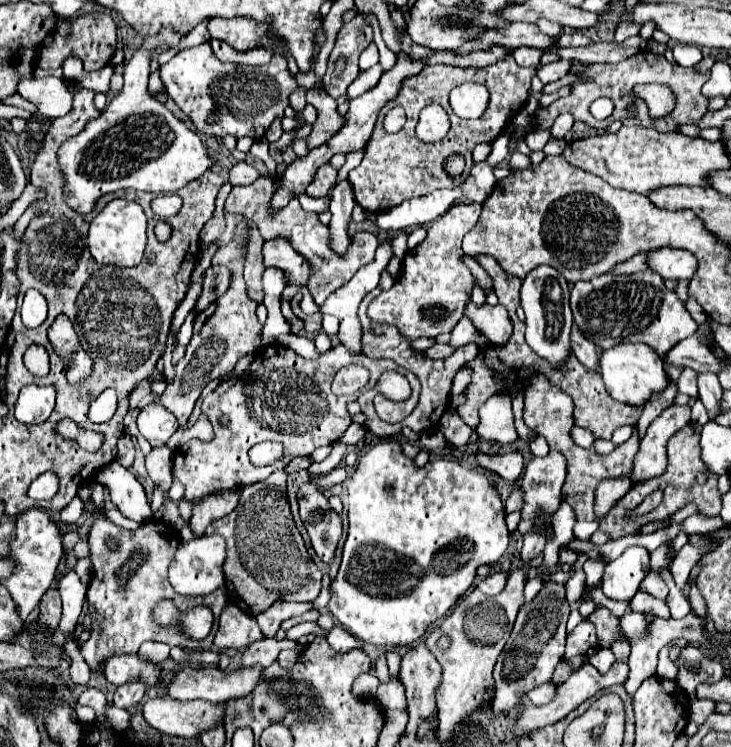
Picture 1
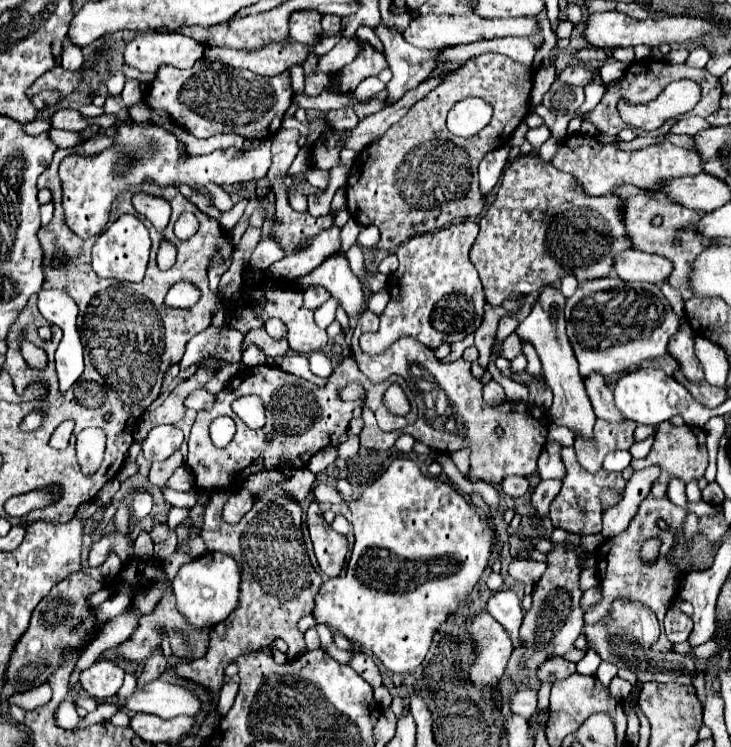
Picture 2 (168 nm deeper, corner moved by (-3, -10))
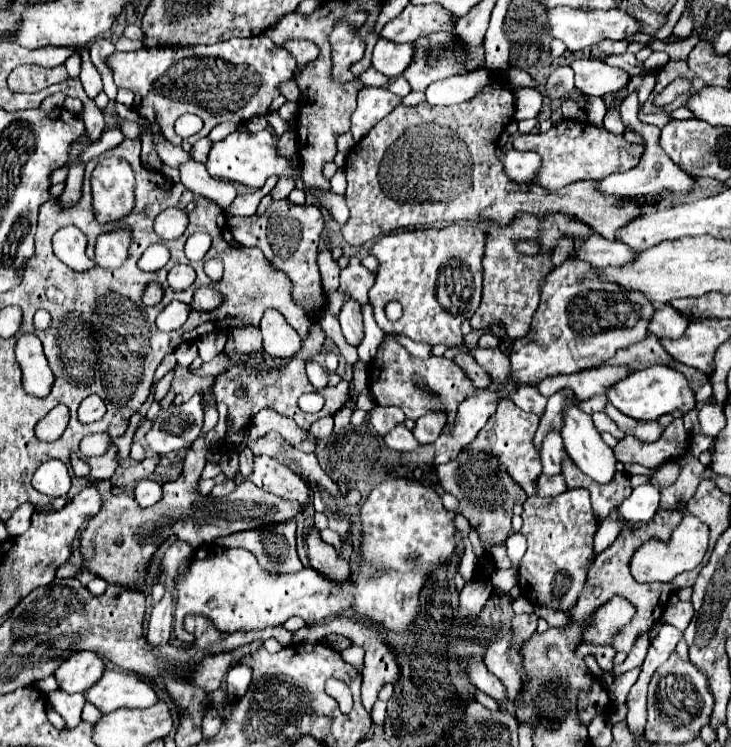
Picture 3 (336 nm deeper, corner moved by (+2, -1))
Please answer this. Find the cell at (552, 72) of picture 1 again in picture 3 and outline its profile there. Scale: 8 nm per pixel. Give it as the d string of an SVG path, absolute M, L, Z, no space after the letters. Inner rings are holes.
M576 59L570 67L576 73L574 85L584 95L604 97L612 91L626 87L626 83L628 83L626 71L622 71L618 67L610 67L600 59Z

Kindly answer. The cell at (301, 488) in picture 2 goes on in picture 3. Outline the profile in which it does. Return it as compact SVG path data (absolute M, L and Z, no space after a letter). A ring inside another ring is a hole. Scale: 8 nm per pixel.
M202 397L202 404L204 407L202 435L188 449L182 475L176 481L164 485L164 497L160 503L148 509L140 509L134 497L124 495L124 493L114 495L109 480L96 483L96 489L104 497L104 507L98 515L94 515L88 521L86 529L80 533L80 555L82 555L86 571L104 579L106 583L132 587L132 591L144 593L150 561L156 549L170 535L180 537L186 543L192 543L192 547L202 547L224 535L256 529L262 525L286 523L300 513L301 506L298 501L286 501L272 493L266 493L248 479L242 481L226 497L212 497L212 495L201 495L198 492L198 482L207 464L206 435L217 425L219 419L217 408L209 398Z

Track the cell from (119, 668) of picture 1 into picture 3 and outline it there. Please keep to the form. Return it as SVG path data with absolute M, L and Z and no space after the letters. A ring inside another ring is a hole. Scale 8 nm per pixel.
M76 651L70 655L60 667L54 671L54 679L58 681L60 691L64 693L84 693L100 679L104 673L102 659L92 651Z

